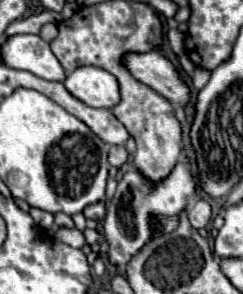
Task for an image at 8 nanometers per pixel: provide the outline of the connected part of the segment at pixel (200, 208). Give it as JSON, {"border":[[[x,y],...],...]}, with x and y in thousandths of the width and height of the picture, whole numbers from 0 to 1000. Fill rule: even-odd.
{"border":[[[807,680],[807,687],[774,707],[774,748],[782,748],[782,762],[790,762],[807,782],[848,776],[848,769],[864,762],[864,748],[872,748],[872,707],[864,707],[864,694],[840,687],[840,680]]]}

